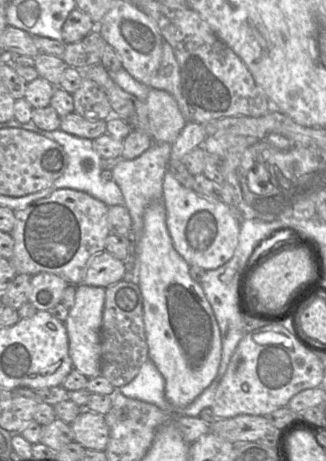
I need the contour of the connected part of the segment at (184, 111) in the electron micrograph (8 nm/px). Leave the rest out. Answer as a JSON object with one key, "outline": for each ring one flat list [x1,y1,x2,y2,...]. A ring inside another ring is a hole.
{"outline":[[165,41,162,45,162,59,159,70,148,86,150,89,164,90,171,94,186,122,190,121,189,107,181,91,179,66,172,47]]}

